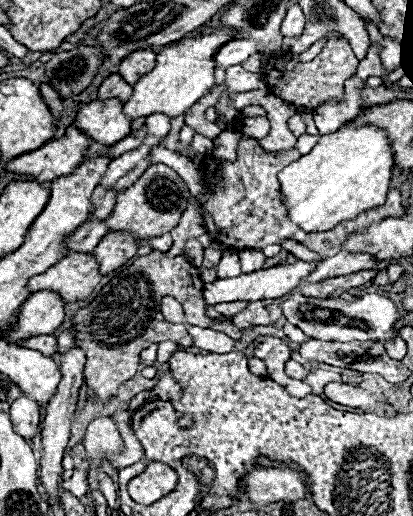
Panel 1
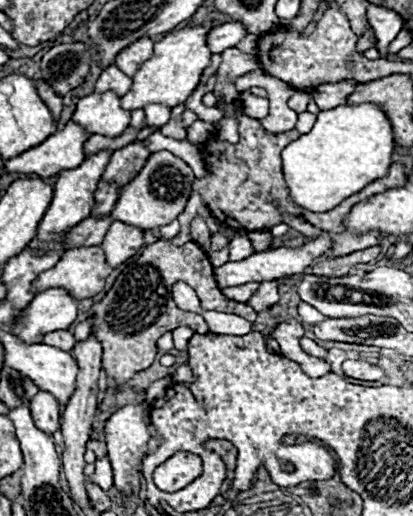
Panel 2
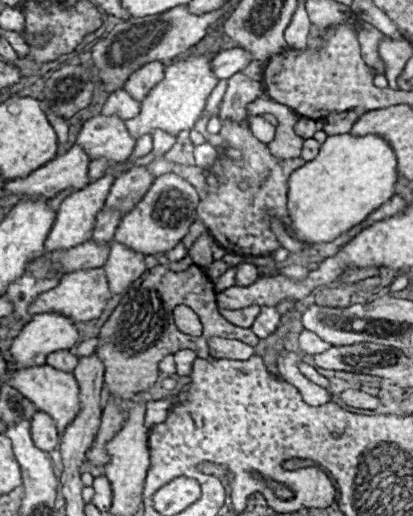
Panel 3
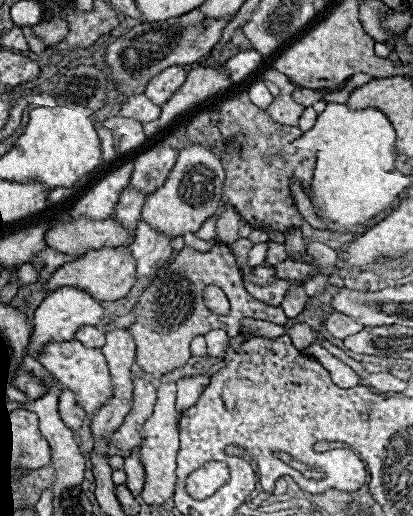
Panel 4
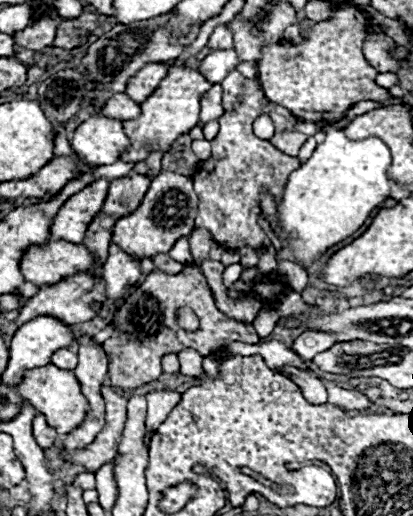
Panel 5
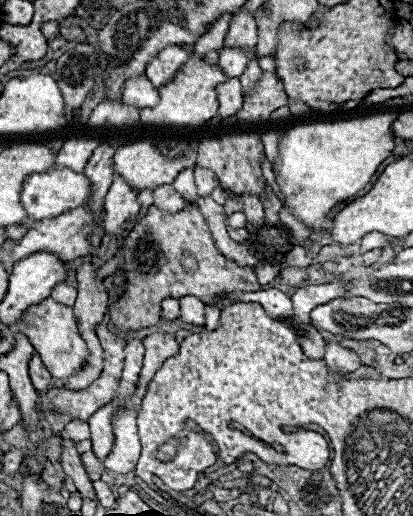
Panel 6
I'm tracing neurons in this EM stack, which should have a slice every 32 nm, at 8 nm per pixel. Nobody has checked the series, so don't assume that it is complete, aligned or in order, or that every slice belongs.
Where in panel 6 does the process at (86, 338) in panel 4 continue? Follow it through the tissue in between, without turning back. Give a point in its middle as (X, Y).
(65, 294)

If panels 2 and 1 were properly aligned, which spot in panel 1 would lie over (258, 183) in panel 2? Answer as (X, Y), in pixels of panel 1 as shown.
(252, 201)

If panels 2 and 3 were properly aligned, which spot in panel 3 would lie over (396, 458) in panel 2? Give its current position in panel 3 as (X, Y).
(394, 488)

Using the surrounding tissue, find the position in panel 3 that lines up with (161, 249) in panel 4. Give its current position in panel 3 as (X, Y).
(132, 268)

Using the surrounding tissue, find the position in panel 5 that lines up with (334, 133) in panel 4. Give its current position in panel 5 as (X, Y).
(334, 161)

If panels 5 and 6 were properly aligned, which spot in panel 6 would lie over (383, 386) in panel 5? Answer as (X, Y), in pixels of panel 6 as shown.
(381, 348)

